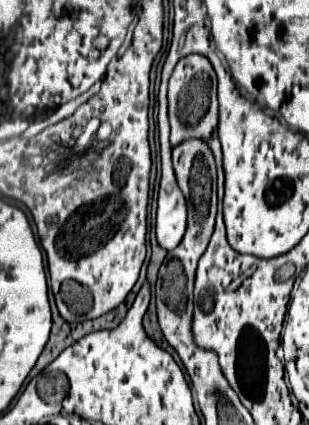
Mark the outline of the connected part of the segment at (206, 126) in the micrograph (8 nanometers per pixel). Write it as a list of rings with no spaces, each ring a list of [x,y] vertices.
[[[188,55],[178,61],[170,83],[168,83],[168,119],[170,119],[170,145],[176,147],[186,139],[202,139],[210,143],[214,151],[216,167],[218,167],[218,181],[224,181],[222,171],[222,151],[220,141],[216,137],[216,123],[218,123],[218,99],[216,99],[216,73],[210,61],[202,55]]]

